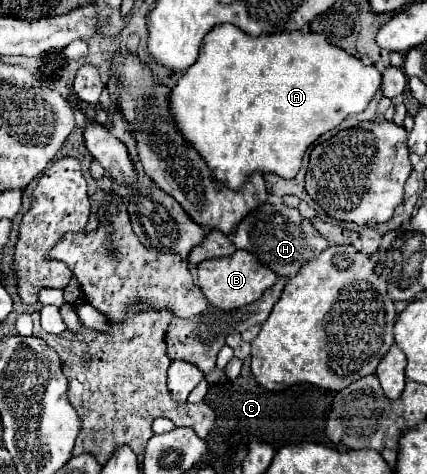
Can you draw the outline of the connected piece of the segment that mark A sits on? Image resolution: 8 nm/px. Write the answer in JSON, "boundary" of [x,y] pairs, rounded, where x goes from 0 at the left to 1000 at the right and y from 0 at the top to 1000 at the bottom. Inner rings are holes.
{"boundary":[[[515,51],[478,76],[464,127],[431,152],[431,160],[417,169],[412,186],[398,198],[398,224],[403,224],[403,241],[412,249],[422,278],[440,291],[440,300],[459,316],[468,316],[468,325],[487,342],[501,376],[543,401],[562,401],[562,392],[576,384],[576,371],[585,371],[590,363],[614,363],[614,367],[637,363],[637,367],[651,367],[660,376],[689,376],[707,350],[707,333],[712,333],[712,321],[721,316],[721,308],[731,300],[740,300],[759,278],[787,270],[810,245],[834,241],[834,236],[852,236],[867,207],[881,198],[885,186],[890,186],[890,152],[876,139],[852,139],[834,118],[815,114],[810,105],[801,105],[792,97],[768,93],[754,72],[693,63],[693,68],[674,68],[674,72],[656,68],[656,72],[628,72],[628,76],[618,72],[609,80],[590,80],[585,72],[567,72],[567,63],[557,63],[557,55]]]}

